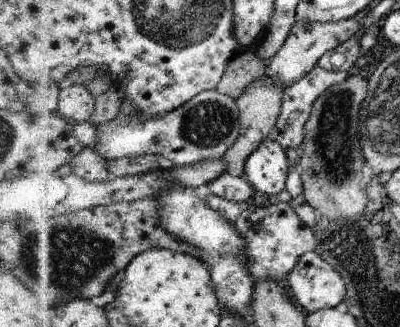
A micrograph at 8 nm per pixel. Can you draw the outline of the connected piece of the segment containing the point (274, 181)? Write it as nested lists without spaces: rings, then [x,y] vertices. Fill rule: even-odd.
[[[272,138],[265,140],[262,146],[247,160],[246,178],[266,194],[280,194],[287,190],[289,150],[280,141]]]

